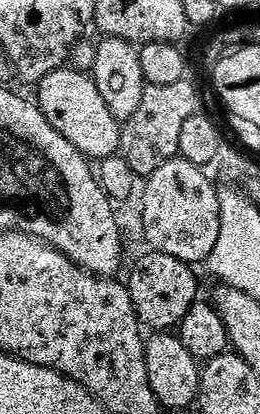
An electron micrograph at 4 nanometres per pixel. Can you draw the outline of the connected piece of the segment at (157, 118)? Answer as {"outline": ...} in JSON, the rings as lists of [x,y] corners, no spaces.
{"outline":[[[184,78],[169,85],[146,85],[137,112],[124,121],[119,135],[119,154],[140,178],[149,177],[157,165],[179,154],[179,133],[188,116],[202,111],[196,88]]]}

